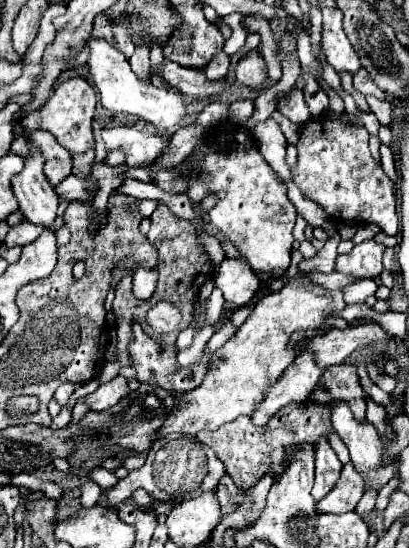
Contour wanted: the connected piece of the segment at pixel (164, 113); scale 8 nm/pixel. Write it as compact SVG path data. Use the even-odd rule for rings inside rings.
M88 39L88 45L90 45L88 69L102 97L104 109L108 109L110 113L128 113L134 117L142 117L162 133L174 131L182 123L182 119L186 117L186 103L184 103L184 95L176 87L156 87L144 81L132 71L124 55L104 39Z

